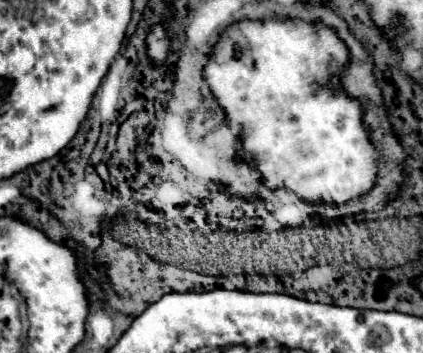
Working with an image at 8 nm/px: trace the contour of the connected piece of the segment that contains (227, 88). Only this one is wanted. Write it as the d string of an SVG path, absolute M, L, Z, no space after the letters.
M288 17L272 19L242 19L242 27L250 27L252 49L250 61L242 59L242 49L236 47L228 63L210 59L202 73L206 85L212 89L214 101L224 109L226 123L238 127L238 155L252 161L260 173L260 181L270 189L288 187L306 203L344 205L358 201L378 181L380 157L378 149L362 121L362 111L352 105L352 97L338 87L340 75L348 69L348 47L338 37L336 29L320 21L302 21Z

